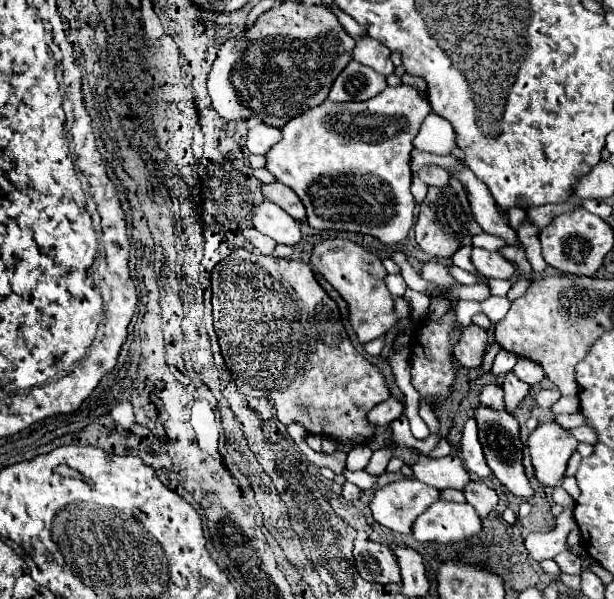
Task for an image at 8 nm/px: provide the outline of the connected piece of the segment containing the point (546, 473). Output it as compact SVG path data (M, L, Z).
M552 421L538 425L530 433L526 445L538 483L542 487L560 485L566 473L566 463L570 455L576 451L578 441L570 439L570 435L566 435L566 429Z

